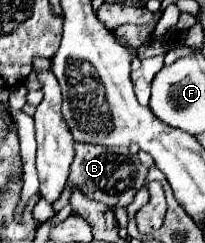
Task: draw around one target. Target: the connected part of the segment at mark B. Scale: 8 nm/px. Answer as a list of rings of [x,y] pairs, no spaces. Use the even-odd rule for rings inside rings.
[[[76,142],[74,150],[76,150],[76,156],[72,162],[70,180],[68,180],[66,192],[60,196],[60,200],[54,202],[56,210],[62,210],[68,204],[72,186],[78,186],[86,196],[90,196],[92,200],[100,200],[106,206],[126,208],[128,204],[132,204],[136,192],[146,184],[148,170],[140,164],[138,156],[134,156],[128,148],[104,148],[104,146],[96,146],[96,144],[78,144]]]

